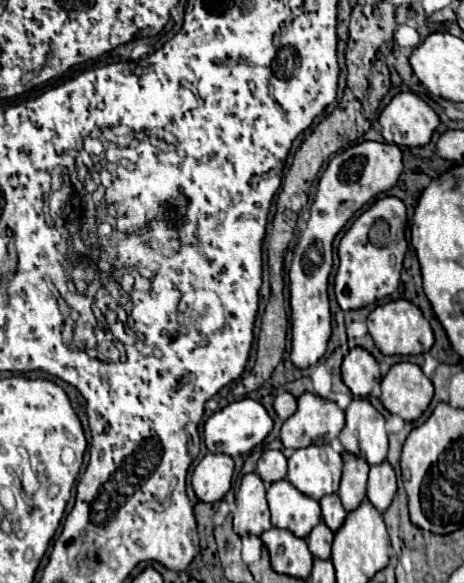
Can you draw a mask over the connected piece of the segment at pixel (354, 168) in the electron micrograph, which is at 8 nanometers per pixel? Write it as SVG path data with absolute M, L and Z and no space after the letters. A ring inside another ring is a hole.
M363 141L353 145L339 155L335 155L327 169L321 175L317 185L317 197L311 205L311 217L307 221L307 229L299 235L299 243L293 251L293 263L289 269L289 303L291 303L291 361L295 367L305 369L317 363L327 349L327 341L331 335L331 311L327 299L327 279L331 273L333 257L331 245L335 235L343 229L343 225L371 199L379 193L391 189L403 171L401 149L393 143L379 141Z

